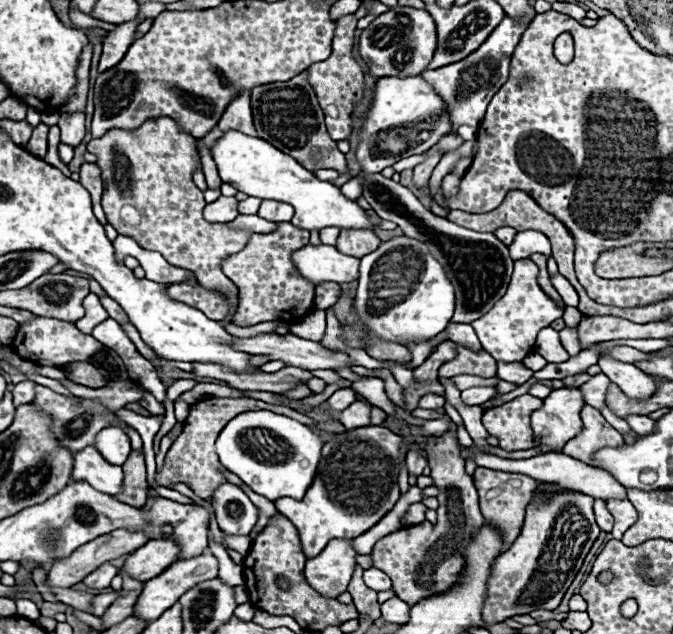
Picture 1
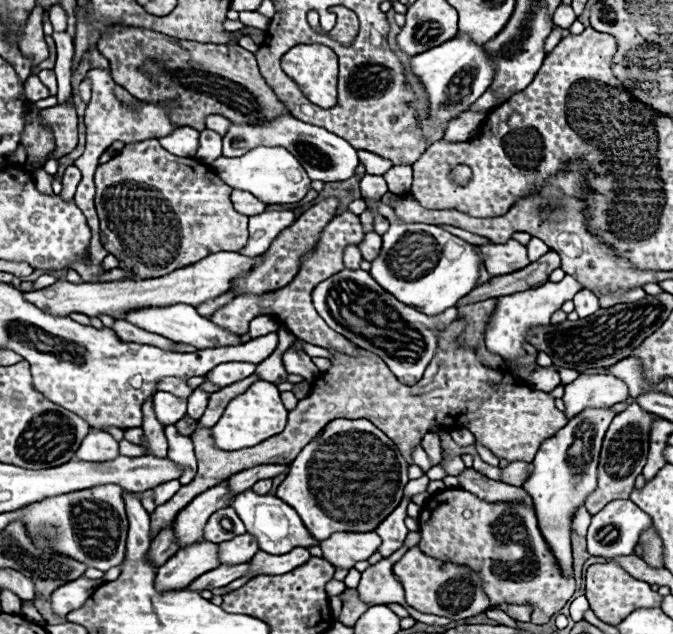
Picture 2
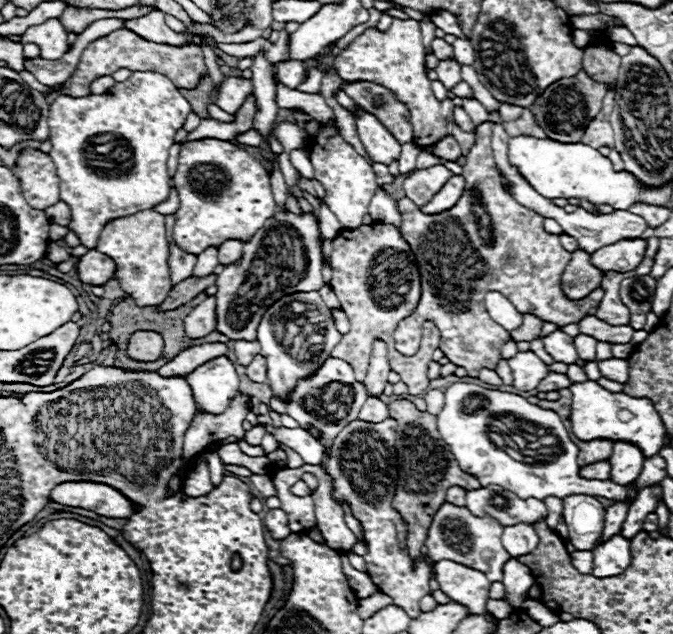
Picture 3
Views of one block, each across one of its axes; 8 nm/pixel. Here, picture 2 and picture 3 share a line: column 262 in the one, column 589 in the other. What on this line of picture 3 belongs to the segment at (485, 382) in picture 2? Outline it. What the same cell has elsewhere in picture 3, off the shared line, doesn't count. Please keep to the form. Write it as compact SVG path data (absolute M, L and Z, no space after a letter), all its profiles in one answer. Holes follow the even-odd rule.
M570 430L570 436L574 438L574 444L578 446L578 464L580 466L586 466L586 464L592 464L592 462L598 462L598 460L608 460L610 454L612 454L612 446L614 442L612 440L604 440L604 438L598 438L598 440L590 440L590 442L584 442L580 438L576 438Z

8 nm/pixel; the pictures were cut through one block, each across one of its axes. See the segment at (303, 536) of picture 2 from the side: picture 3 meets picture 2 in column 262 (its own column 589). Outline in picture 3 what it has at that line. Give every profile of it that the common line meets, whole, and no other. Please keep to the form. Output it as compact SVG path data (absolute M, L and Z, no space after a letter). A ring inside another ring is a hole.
M572 494L562 502L572 546L576 550L594 550L604 530L604 506L588 494Z

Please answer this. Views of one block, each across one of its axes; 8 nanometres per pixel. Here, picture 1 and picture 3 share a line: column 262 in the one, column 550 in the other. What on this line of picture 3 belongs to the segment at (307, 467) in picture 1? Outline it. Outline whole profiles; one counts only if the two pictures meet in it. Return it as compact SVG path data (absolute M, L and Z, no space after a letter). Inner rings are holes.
M456 382L452 384L446 392L446 402L442 412L438 414L438 430L442 434L442 440L454 450L454 456L458 458L458 466L466 470L468 474L474 474L478 478L480 486L488 484L498 484L504 490L510 490L518 494L520 498L536 498L544 500L548 496L556 498L566 498L572 494L590 494L590 496L604 496L610 500L626 498L632 496L636 498L638 490L626 490L626 486L610 482L590 482L580 476L580 466L576 462L578 458L578 448L570 440L568 430L564 428L560 416L552 410L544 410L536 404L530 404L526 398L510 392L500 392L500 390L486 390L476 384L466 384L466 382ZM498 414L514 414L516 418L526 418L526 422L538 422L538 426L550 426L554 430L554 435L561 445L561 454L558 454L558 462L550 462L550 466L526 466L524 462L514 462L506 452L498 450L494 442L490 442L488 436L488 426L490 420Z

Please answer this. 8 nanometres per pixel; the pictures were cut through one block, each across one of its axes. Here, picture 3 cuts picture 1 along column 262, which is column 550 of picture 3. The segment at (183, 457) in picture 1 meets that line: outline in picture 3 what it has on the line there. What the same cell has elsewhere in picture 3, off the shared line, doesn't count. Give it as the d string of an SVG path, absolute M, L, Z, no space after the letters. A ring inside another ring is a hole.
M568 388L560 390L560 398L558 398L556 402L540 400L540 402L538 402L538 406L542 406L542 408L548 408L548 410L554 410L554 412L556 412L556 414L562 418L564 426L566 426L568 430L572 428L572 422L570 422L570 406L572 406L572 394L570 394L570 390L568 390Z

